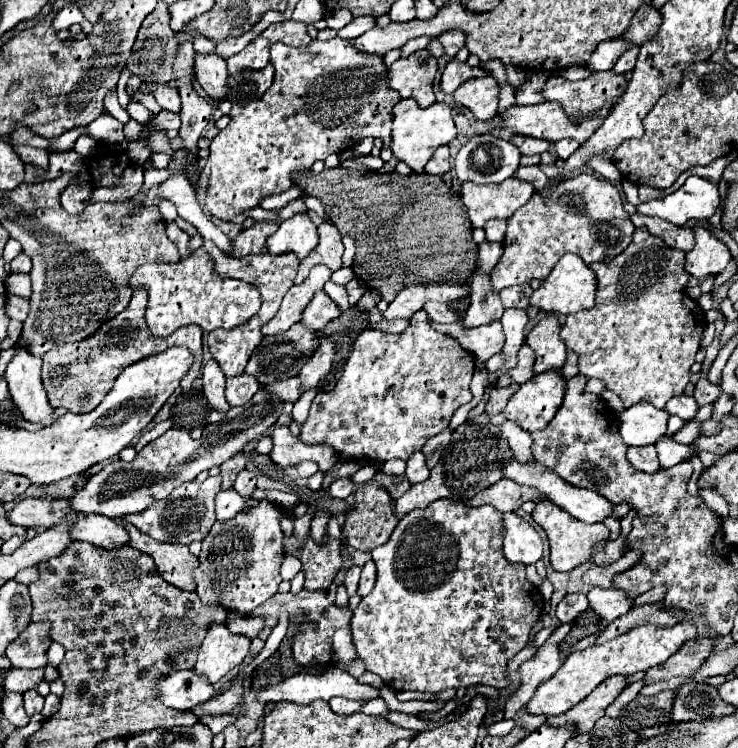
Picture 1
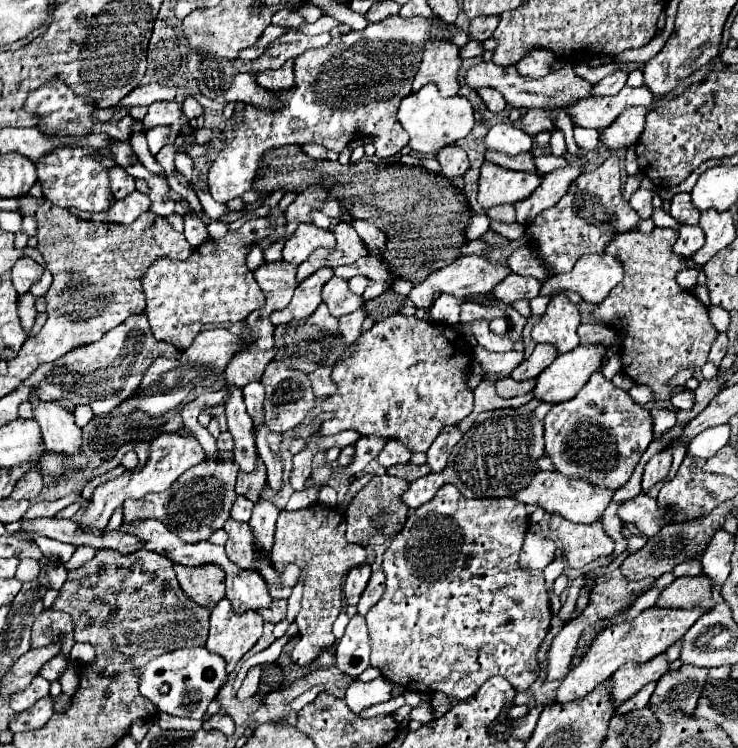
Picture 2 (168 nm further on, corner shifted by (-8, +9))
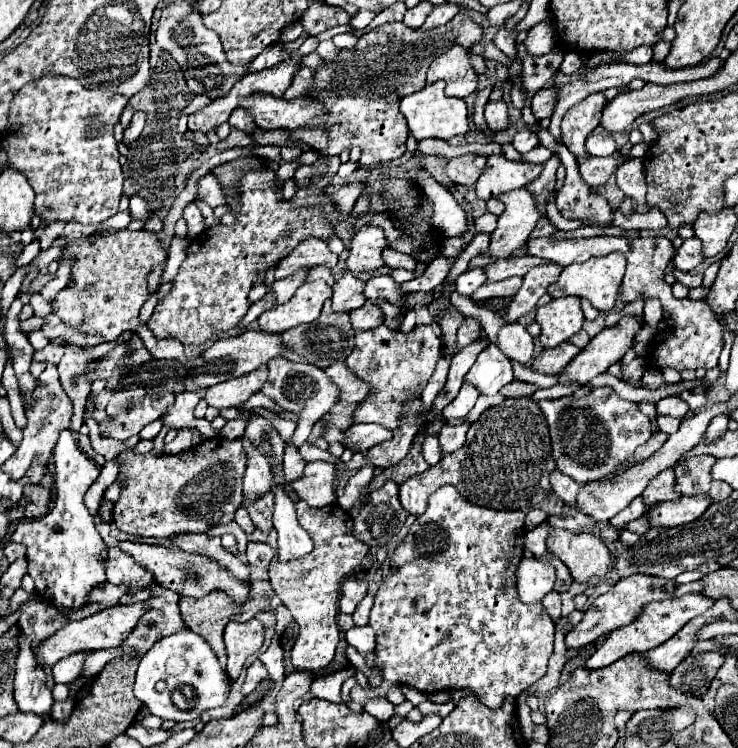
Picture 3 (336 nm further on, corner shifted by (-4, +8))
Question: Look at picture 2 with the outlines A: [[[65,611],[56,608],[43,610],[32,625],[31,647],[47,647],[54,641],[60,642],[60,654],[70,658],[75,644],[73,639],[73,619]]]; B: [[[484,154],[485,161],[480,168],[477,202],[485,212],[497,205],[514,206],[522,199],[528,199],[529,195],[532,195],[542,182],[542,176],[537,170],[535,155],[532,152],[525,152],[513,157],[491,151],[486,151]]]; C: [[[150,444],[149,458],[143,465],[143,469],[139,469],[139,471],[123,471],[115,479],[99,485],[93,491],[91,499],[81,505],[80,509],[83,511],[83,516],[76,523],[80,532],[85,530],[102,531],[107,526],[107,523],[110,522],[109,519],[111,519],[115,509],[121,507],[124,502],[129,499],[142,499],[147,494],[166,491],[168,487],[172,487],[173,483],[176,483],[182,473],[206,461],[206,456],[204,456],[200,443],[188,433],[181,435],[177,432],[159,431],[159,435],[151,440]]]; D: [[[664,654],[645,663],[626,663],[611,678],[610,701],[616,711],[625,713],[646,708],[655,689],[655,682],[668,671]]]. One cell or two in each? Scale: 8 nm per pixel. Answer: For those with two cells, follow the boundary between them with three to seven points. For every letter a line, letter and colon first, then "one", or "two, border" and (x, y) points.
A: one
B: two, border (485, 160), (505, 168), (535, 172), (539, 175)
C: one
D: two, border (654, 683), (652, 681), (647, 682), (616, 708)

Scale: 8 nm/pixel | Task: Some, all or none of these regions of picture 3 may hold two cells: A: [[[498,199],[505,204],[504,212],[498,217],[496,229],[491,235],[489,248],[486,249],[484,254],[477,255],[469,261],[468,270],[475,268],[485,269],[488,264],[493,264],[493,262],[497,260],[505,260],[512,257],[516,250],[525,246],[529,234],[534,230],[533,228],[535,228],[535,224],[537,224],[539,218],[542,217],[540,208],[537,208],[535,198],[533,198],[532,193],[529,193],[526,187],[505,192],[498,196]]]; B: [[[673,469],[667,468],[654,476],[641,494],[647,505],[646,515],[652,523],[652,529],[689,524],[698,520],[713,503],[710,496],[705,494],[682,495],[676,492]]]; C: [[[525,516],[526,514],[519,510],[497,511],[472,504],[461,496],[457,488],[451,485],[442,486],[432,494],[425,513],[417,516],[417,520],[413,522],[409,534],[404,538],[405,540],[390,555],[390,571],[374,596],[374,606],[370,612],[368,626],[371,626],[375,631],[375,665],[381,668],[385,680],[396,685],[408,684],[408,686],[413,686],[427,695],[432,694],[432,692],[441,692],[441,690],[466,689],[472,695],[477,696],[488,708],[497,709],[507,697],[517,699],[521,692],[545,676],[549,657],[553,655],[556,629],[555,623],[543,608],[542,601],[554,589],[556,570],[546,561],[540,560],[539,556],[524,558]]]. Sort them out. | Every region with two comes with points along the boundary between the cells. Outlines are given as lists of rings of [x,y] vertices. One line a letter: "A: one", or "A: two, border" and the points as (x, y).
A: one
B: two, border (682, 497), (653, 504), (648, 509)
C: two, border (523, 557), (517, 565), (515, 573), (518, 597), (525, 603), (541, 603)

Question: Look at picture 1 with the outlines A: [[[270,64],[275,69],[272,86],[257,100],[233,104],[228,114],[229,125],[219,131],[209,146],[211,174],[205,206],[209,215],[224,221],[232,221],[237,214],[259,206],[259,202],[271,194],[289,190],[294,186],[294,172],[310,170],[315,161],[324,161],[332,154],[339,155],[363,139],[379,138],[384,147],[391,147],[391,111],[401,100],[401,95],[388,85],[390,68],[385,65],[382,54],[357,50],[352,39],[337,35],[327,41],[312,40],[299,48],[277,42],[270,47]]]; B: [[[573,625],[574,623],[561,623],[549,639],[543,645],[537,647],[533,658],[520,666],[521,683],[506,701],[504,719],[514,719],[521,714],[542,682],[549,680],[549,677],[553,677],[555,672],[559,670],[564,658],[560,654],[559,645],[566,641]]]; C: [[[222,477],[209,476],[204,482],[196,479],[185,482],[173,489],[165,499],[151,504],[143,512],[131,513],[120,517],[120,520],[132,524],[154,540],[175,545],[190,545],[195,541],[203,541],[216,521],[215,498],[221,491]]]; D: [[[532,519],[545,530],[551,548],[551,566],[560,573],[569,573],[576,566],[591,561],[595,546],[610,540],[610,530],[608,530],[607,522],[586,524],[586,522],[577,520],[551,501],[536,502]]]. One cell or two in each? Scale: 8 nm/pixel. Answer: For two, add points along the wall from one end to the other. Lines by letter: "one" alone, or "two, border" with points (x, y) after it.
A: one
B: one
C: one
D: one

